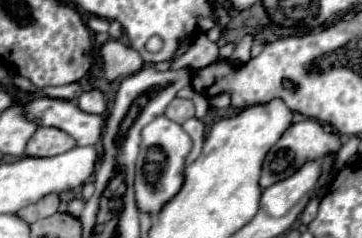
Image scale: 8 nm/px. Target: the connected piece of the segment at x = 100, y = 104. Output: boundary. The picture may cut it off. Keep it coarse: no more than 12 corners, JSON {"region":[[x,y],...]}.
{"region":[[99,89],[77,99],[79,109],[93,115],[105,113],[105,97]]}

